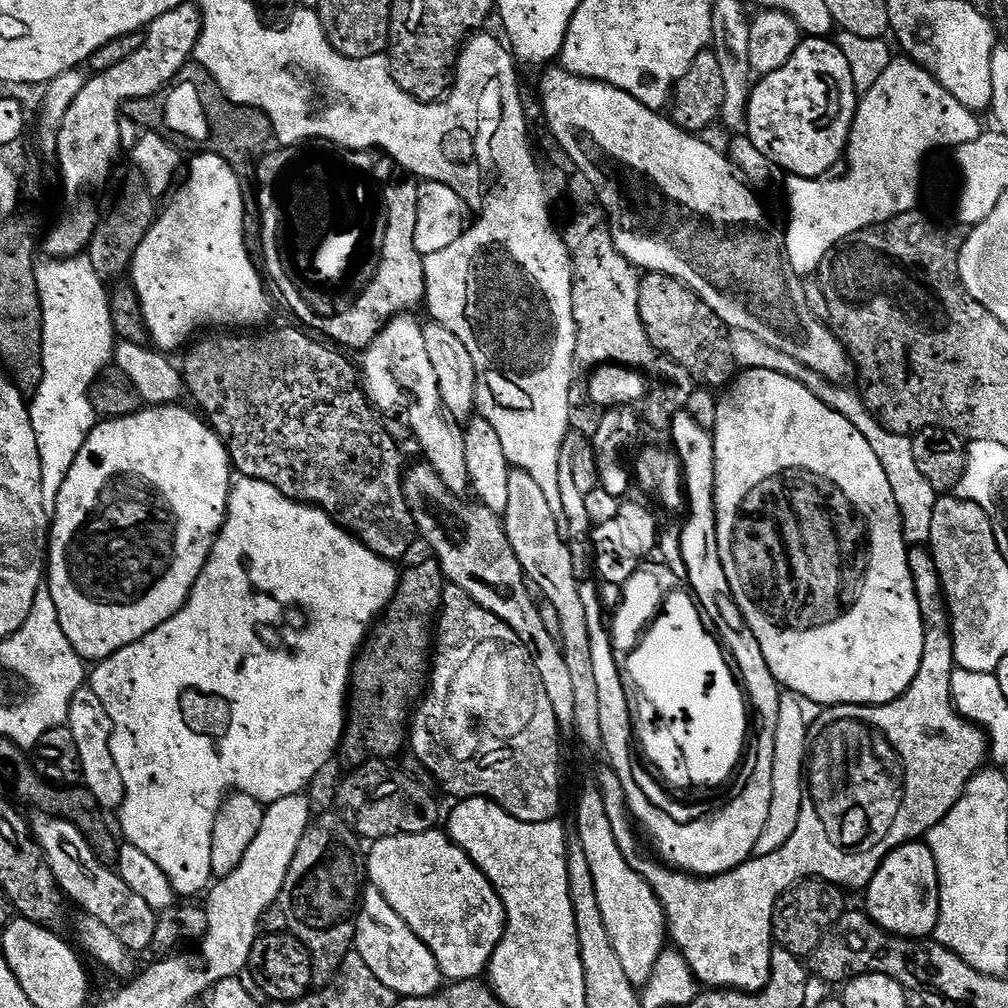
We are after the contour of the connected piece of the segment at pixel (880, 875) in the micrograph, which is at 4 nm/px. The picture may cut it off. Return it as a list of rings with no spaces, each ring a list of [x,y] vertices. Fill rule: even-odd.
[[[913,842],[896,848],[885,860],[866,889],[868,917],[895,936],[928,938],[935,933],[940,917],[940,879],[934,854],[927,843]]]

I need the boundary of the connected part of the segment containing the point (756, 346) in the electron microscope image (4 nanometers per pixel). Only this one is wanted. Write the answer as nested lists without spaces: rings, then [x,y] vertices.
[[[733,328],[729,331],[728,337],[730,338],[730,350],[734,350],[734,358],[741,369],[774,370],[774,374],[786,374],[790,378],[802,382],[802,386],[806,386],[819,400],[826,402],[826,406],[830,406],[830,410],[842,414],[842,418],[846,418],[855,426],[858,434],[862,434],[862,438],[866,438],[866,442],[870,442],[870,450],[874,450],[874,454],[878,454],[878,462],[882,462],[882,470],[886,470],[886,482],[890,482],[890,490],[894,490],[894,502],[898,502],[905,542],[910,546],[927,545],[930,538],[930,522],[934,522],[934,506],[938,493],[918,471],[918,465],[914,463],[914,446],[911,439],[884,429],[868,412],[868,408],[864,404],[864,397],[859,391],[851,392],[844,384],[833,384],[831,380],[825,380],[814,370],[802,366],[802,362],[794,362],[794,358],[790,358],[790,354],[782,354],[782,350],[774,350],[774,346],[766,346],[766,342],[762,342],[762,338],[757,338],[747,330]]]

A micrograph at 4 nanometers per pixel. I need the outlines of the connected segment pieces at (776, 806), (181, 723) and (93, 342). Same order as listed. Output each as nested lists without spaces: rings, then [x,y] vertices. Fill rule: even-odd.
[[[784,694],[780,698],[778,710],[778,727],[774,729],[774,786],[770,790],[770,814],[766,817],[766,827],[756,843],[755,855],[774,854],[778,846],[790,842],[790,834],[798,826],[798,814],[802,814],[804,797],[804,762],[808,758],[809,717],[804,717],[805,705],[801,697]],[[801,704],[801,705],[800,705]]]
[[[246,476],[237,479],[232,485],[232,493],[228,499],[228,516],[220,527],[212,553],[198,582],[194,582],[192,592],[178,610],[178,614],[162,622],[162,626],[146,634],[146,638],[118,650],[110,658],[99,661],[93,667],[96,668],[93,672],[91,669],[90,687],[94,694],[98,694],[102,706],[106,706],[106,714],[110,714],[110,750],[114,754],[114,766],[118,766],[118,774],[122,774],[124,803],[120,805],[118,815],[120,828],[124,831],[123,839],[138,846],[142,854],[147,854],[154,862],[158,862],[158,866],[162,866],[162,874],[170,878],[170,886],[174,886],[177,897],[196,898],[192,896],[198,895],[200,891],[203,893],[213,883],[210,842],[214,834],[214,818],[218,818],[218,810],[230,793],[250,794],[250,798],[265,806],[282,798],[299,796],[305,791],[304,787],[331,762],[332,755],[338,752],[344,738],[346,697],[350,692],[352,661],[355,660],[374,621],[387,608],[396,593],[396,585],[401,577],[396,568],[397,565],[393,561],[384,560],[374,554],[362,541],[340,527],[335,520],[331,520],[320,508],[314,508],[311,504],[299,504],[296,500],[286,498],[286,494],[274,490],[274,486]]]
[[[87,255],[69,256],[67,258],[48,258],[36,265],[36,285],[40,291],[42,314],[44,315],[44,333],[42,334],[42,366],[44,377],[42,386],[30,400],[32,425],[38,438],[38,458],[42,458],[42,494],[48,509],[55,509],[56,495],[62,490],[62,482],[66,482],[66,474],[70,474],[70,466],[74,466],[74,458],[78,458],[78,450],[86,442],[98,417],[92,405],[92,386],[100,373],[113,363],[116,354],[118,337],[111,322],[111,306],[109,289],[102,278],[91,266]]]

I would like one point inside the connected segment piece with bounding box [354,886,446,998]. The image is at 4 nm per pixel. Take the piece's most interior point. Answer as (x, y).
(398, 958)

